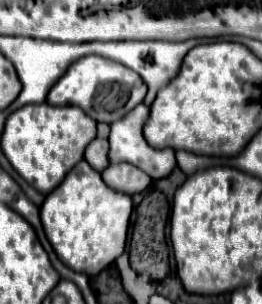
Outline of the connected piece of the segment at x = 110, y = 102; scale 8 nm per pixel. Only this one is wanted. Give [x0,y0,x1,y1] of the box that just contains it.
[46,56,146,124]

